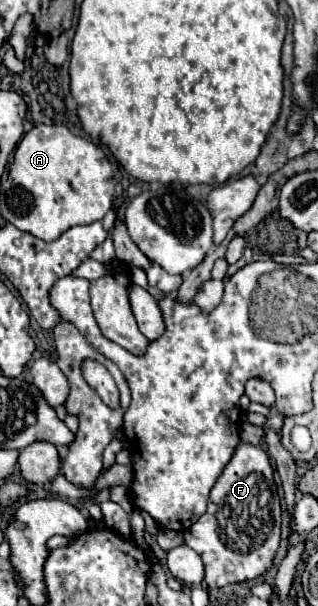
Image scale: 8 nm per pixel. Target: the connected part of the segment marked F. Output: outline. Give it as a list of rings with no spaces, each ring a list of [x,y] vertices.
[[[239,441],[235,445],[231,461],[225,465],[217,483],[211,489],[205,515],[185,531],[185,543],[195,549],[205,563],[205,583],[211,589],[219,589],[231,583],[249,583],[263,577],[275,563],[275,553],[279,549],[281,535],[281,505],[279,505],[277,485],[273,479],[273,467],[267,451],[263,447]]]

